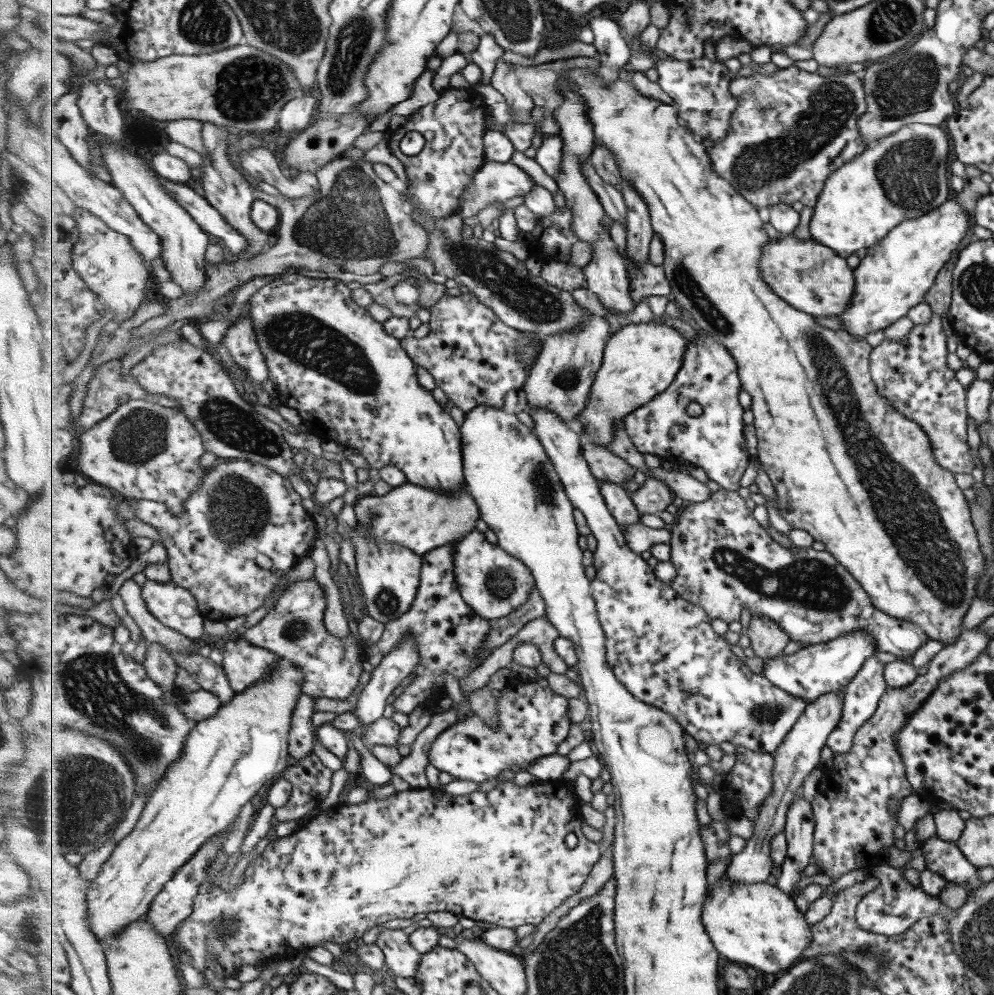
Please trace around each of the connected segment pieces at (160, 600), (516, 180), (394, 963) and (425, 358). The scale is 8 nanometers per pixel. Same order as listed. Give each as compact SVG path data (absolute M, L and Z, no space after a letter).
M147 579L142 586L142 596L150 614L164 626L193 640L204 640L205 619L191 592L174 583L161 584Z
M486 161L473 175L473 184L465 189L458 214L463 218L477 217L486 207L531 192L537 182L523 167L497 161Z
M383 928L374 942L381 948L382 962L395 972L395 976L417 976L423 954L411 944L410 934L402 929Z
M470 290L468 293L463 293L459 296L450 296L444 294L436 304L430 309L430 331L425 338L413 338L413 336L407 336L402 341L402 346L405 351L412 355L413 360L416 362L416 366L421 366L426 369L434 378L435 386L441 388L444 391L444 394L461 410L466 414L475 410L477 406L489 406L503 409L505 406L505 396L511 392L511 390L521 389L524 384L528 381L531 370L531 361L528 360L532 355L527 354L529 351L525 351L526 358L521 359L520 348L518 348L518 341L521 338L521 331L514 329L512 326L509 326L508 323L504 321L492 309L492 307L485 305L484 302L481 302L481 299L477 297L475 293L472 293Z

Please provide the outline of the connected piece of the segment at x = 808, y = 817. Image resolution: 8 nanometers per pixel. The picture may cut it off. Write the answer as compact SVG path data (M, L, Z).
M799 793L799 797L791 803L784 833L788 840L788 854L781 866L781 876L777 885L789 896L795 898L792 890L803 878L803 870L809 866L812 856L812 834L814 830L813 813L809 800Z

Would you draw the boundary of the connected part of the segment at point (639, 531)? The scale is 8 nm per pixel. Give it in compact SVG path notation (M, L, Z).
M629 523L622 528L625 534L627 546L637 555L647 556L650 548L657 544L670 544L671 531L665 529L650 528L643 523Z

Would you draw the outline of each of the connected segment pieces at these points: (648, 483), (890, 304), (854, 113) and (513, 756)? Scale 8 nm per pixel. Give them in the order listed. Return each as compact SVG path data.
M646 476L642 487L631 494L631 498L641 514L657 515L667 510L667 506L673 502L674 494L665 481Z
M949 198L927 214L905 219L866 250L855 271L855 297L839 318L845 331L853 337L865 336L871 330L883 330L909 309L923 303L926 290L933 284L937 272L952 257L969 230L969 215L961 204Z
M797 66L779 67L779 71L772 76L755 73L747 78L735 79L731 86L733 97L739 102L739 109L731 118L731 131L727 139L717 146L709 140L703 141L703 144L708 148L713 169L732 182L762 213L769 206L792 205L794 202L813 208L829 174L867 148L859 130L860 117L867 110L867 96L863 80L851 72L821 78L815 71L811 74L807 70L799 70Z
M547 677L539 678L531 683L521 683L515 688L507 686L501 690L502 696L497 698L499 701L499 726L489 726L489 722L485 722L485 718L481 718L479 714L470 712L465 720L459 721L451 728L447 728L442 732L431 747L429 755L430 764L437 766L439 770L450 773L453 779L467 779L477 783L487 782L491 778L500 780L511 777L518 771L527 771L536 764L537 759L548 757L555 754L559 744L569 736L569 728L571 728L569 699L564 695L556 694L549 687Z

